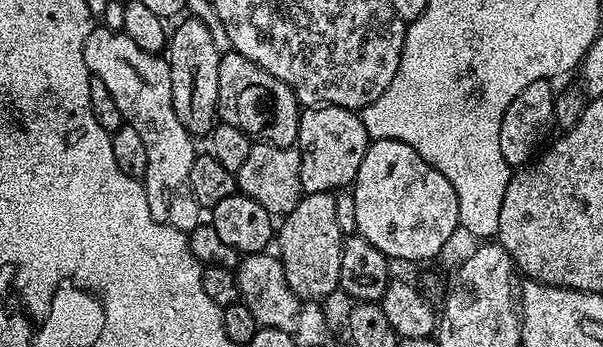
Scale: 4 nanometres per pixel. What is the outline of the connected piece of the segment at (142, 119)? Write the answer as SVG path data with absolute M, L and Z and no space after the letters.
M105 25L93 26L90 37L86 37L84 56L92 78L102 81L102 85L110 89L110 97L114 97L118 105L121 120L132 127L138 137L142 137L142 145L146 148L146 173L142 182L154 221L185 233L194 230L202 221L202 209L194 197L194 189L190 189L190 165L194 165L198 148L192 144L195 143L193 136L188 134L182 121L178 121L178 113L174 113L167 58L146 49L138 49L138 45L134 45L134 41L130 41L130 37L124 34L123 30Z

